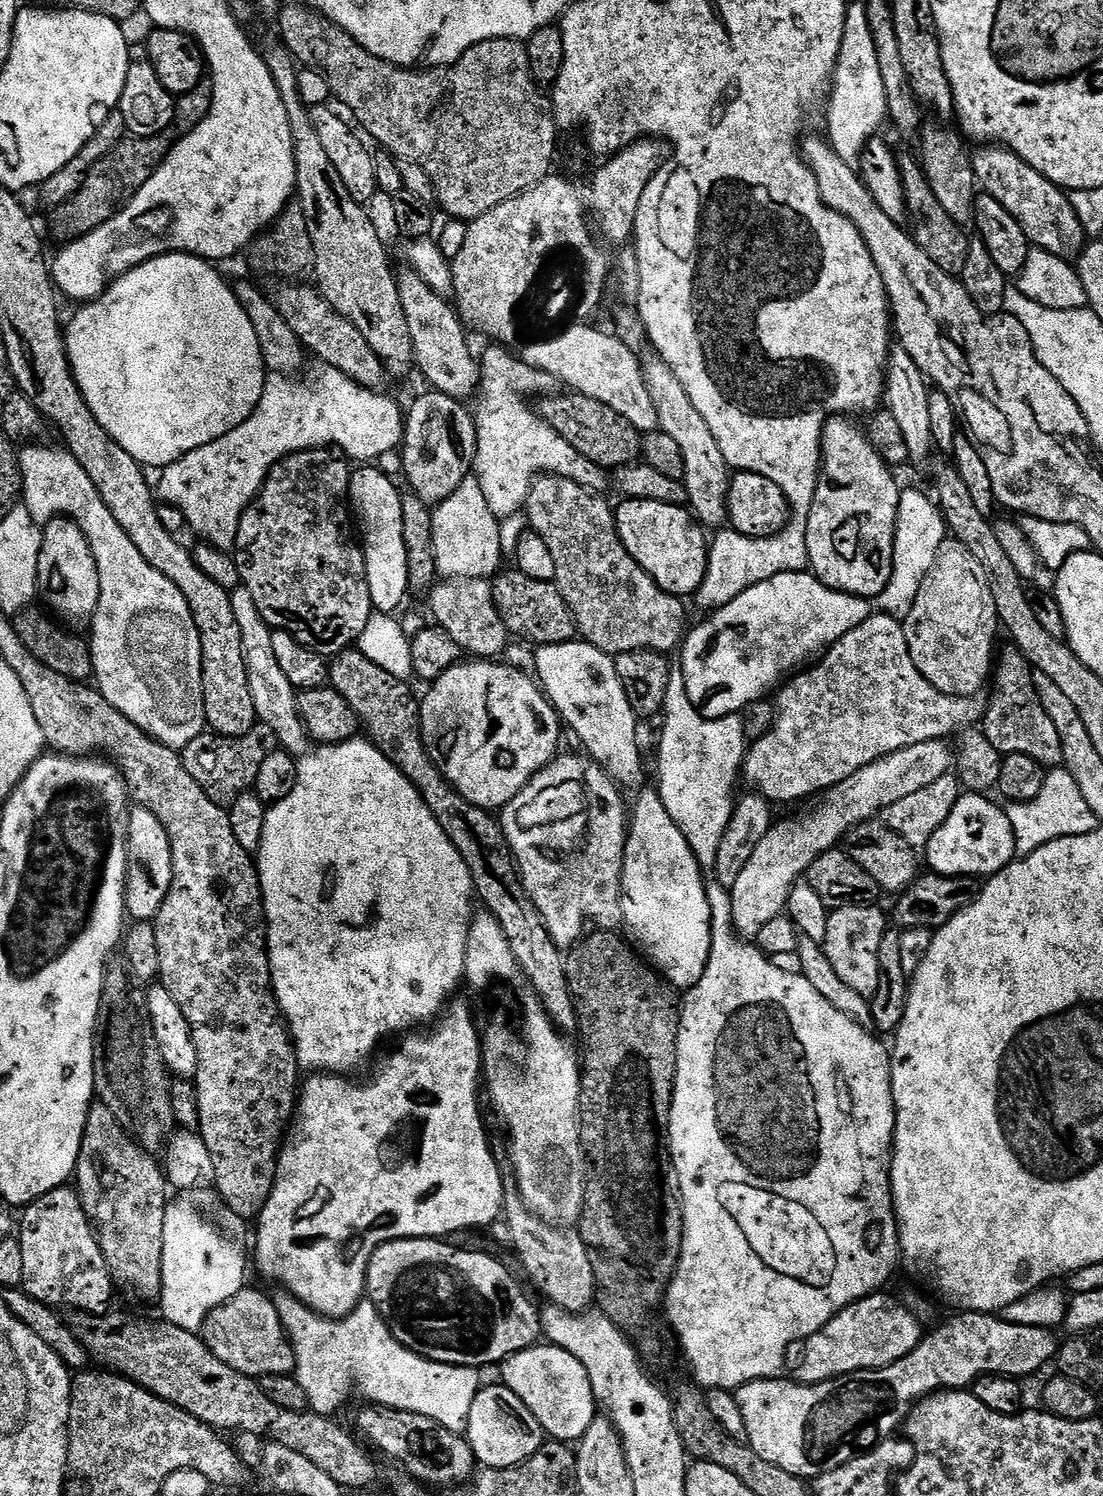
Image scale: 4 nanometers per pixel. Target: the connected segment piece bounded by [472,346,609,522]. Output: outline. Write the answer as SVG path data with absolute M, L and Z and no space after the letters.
M488 346L484 352L484 357L479 357L480 365L480 387L478 389L478 399L475 401L474 415L476 417L476 433L478 434L478 446L476 447L476 457L472 463L475 487L481 492L486 502L490 505L490 510L494 510L497 520L507 521L507 516L512 516L515 512L525 511L528 495L532 489L532 479L541 474L550 476L561 476L570 478L570 482L578 482L578 486L589 488L597 494L603 493L604 487L608 484L609 473L605 469L599 468L594 462L582 458L566 438L558 434L558 430L548 421L543 420L536 412L528 409L528 404L522 396L549 396L554 398L561 393L562 385L560 380L554 378L552 374L540 371L533 363L522 362L519 364L504 346Z

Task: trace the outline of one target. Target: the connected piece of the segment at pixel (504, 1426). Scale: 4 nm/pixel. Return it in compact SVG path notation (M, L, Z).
M495 1382L489 1388L488 1385L481 1387L480 1393L474 1398L474 1406L470 1406L466 1439L475 1459L485 1468L509 1468L520 1464L523 1460L529 1460L546 1443L546 1435L538 1424L538 1419L534 1418L534 1414L523 1404L521 1398L500 1382Z

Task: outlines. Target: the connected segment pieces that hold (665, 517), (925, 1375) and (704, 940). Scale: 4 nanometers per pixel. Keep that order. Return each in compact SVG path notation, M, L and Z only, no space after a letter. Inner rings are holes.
M649 499L624 500L615 509L616 529L619 530L619 537L631 557L647 573L651 574L654 582L662 590L681 598L691 597L702 586L702 578L706 574L708 565L709 541L704 540L705 529L694 519L687 507L678 504L667 504L666 502L653 502Z
M957 1311L956 1316L949 1318L945 1324L940 1324L937 1326L933 1332L929 1331L925 1335L923 1340L920 1340L918 1346L916 1347L916 1352L918 1357L920 1356L920 1393L921 1397L933 1396L935 1392L942 1392L945 1390L968 1390L971 1389L972 1385L981 1376L1007 1376L1011 1378L1021 1378L1020 1376L1032 1376L1035 1372L1040 1372L1048 1363L1055 1361L1058 1356L1058 1339L1056 1340L1055 1331L1049 1330L1047 1327L1041 1326L1039 1324L1011 1324L1006 1322L999 1315L989 1314L986 1312L962 1312Z
M656 790L638 793L636 801L633 804L631 801L630 804L628 837L624 843L620 905L623 931L628 931L627 939L635 945L639 955L655 968L673 989L687 990L696 985L702 974L706 974L706 962L710 958L712 945L712 911L706 898L706 876L700 871L700 863L694 850L675 825L670 808L662 804L662 798Z

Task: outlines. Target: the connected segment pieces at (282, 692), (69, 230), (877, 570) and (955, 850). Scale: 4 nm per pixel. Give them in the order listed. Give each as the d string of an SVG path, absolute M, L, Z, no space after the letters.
M245 630L242 634L242 654L246 658L246 678L250 682L250 696L254 698L256 719L259 723L270 726L270 730L274 730L277 745L283 751L299 758L309 751L310 741L308 731L305 730L302 718L298 714L296 705L298 692L290 684L285 674L282 674L281 667L278 666L271 642L272 632L263 631Z
M199 91L186 92L177 99L174 127L167 128L157 136L129 135L120 140L118 146L114 146L114 150L106 154L106 158L98 161L87 176L83 177L79 190L51 213L57 234L64 236L63 238L85 236L98 230L98 226L110 222L110 218L114 218L131 200L132 195L156 173L158 166L162 166L162 162L176 145L178 133L188 132L198 122L202 122L206 114L210 114L211 99L200 100L200 95Z
M832 417L825 422L824 437L820 439L820 480L814 490L808 520L802 527L806 530L806 550L813 576L839 592L877 598L886 590L891 578L895 524L902 488L896 485L893 469L869 439L869 433L854 423L847 417Z
M961 794L954 810L950 810L950 818L938 826L934 838L930 838L926 855L928 864L937 876L975 876L977 878L991 878L1003 868L1008 867L1013 860L1017 859L1016 839L1014 830L1010 826L1010 818L1003 807L999 808L994 801L988 800L984 794Z

